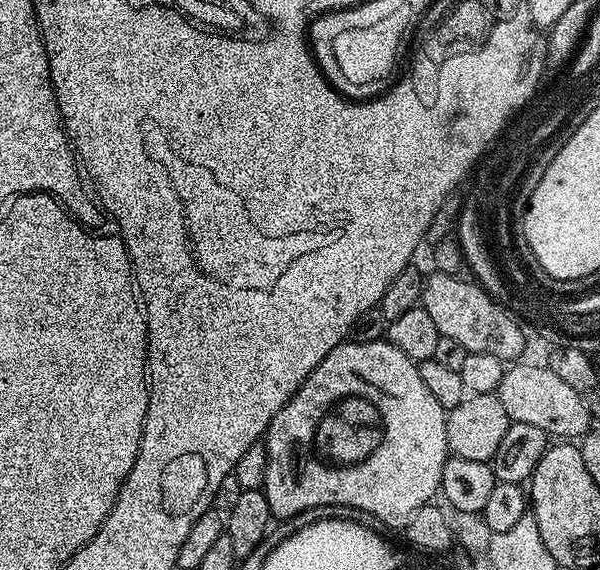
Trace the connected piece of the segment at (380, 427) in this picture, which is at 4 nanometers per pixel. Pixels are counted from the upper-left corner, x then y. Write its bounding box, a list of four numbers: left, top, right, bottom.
[263,339,451,530]

